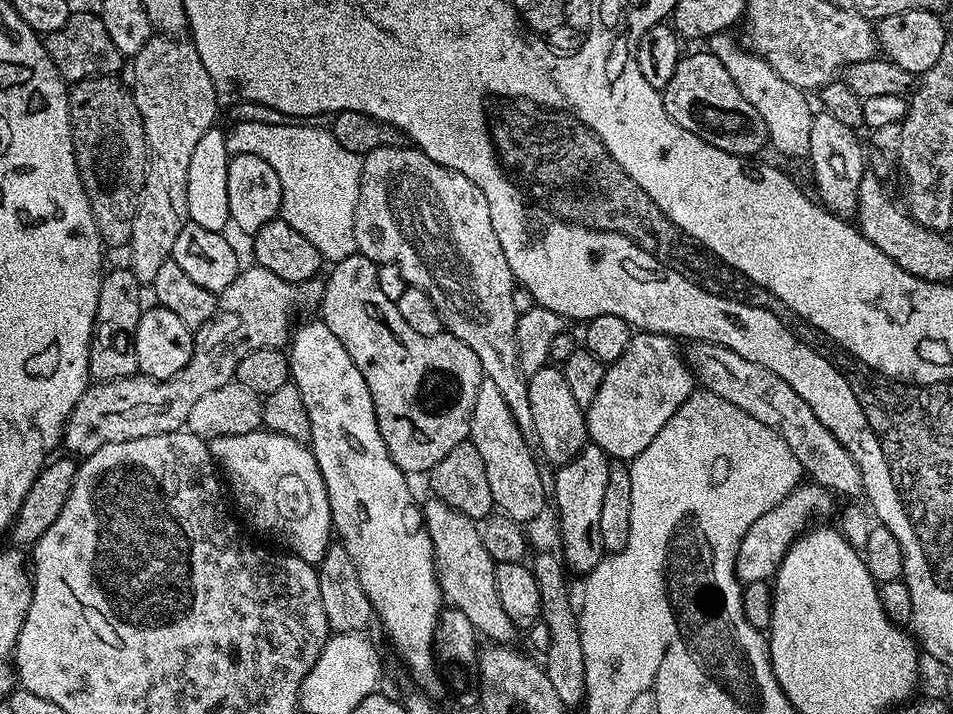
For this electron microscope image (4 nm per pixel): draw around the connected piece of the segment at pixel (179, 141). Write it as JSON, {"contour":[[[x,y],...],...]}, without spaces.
{"contour":[[[153,34],[146,42],[146,46],[142,46],[142,50],[138,50],[136,56],[131,57],[130,64],[132,64],[132,80],[130,84],[130,91],[134,102],[138,106],[138,114],[142,114],[142,126],[146,134],[146,146],[148,147],[148,173],[144,179],[142,186],[142,194],[140,201],[136,207],[136,213],[132,219],[132,266],[131,270],[136,276],[141,286],[151,285],[154,274],[158,274],[158,269],[162,267],[162,262],[166,262],[171,257],[174,250],[174,241],[178,238],[178,233],[182,230],[182,226],[190,223],[188,219],[188,211],[186,210],[186,178],[190,174],[190,158],[194,155],[194,146],[198,146],[205,134],[217,123],[216,121],[216,104],[218,105],[218,97],[214,90],[214,82],[210,82],[210,74],[206,74],[206,66],[202,66],[202,58],[198,58],[198,50],[191,42],[184,38],[177,38],[167,34]]]}

